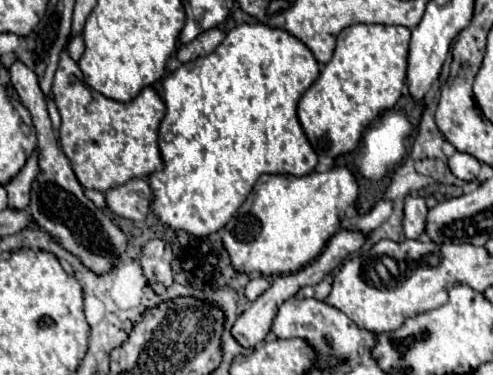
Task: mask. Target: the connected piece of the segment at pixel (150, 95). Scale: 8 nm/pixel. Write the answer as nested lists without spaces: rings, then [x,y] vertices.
[[[64,50],[52,84],[56,108],[60,112],[60,146],[68,156],[78,182],[84,188],[106,192],[130,178],[146,178],[162,168],[158,150],[158,126],[166,106],[154,88],[144,88],[130,102],[110,100],[84,84],[78,64]]]

